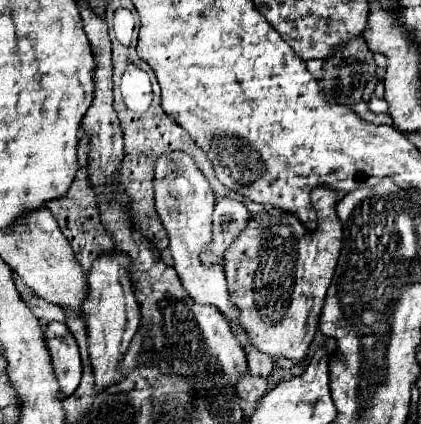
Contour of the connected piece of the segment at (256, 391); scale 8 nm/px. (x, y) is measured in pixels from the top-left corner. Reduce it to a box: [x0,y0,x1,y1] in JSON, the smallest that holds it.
[237,373,269,403]

